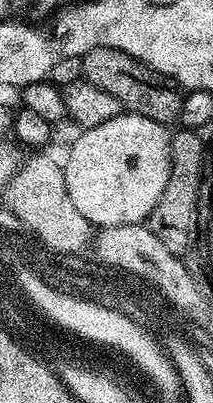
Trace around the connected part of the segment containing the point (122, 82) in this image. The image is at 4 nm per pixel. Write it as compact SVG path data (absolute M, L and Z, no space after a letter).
M95 48L87 52L82 59L83 79L98 86L98 90L106 90L106 94L114 94L121 109L165 126L175 125L179 121L184 96L169 77L159 76L153 68L147 68L142 62L117 48Z

